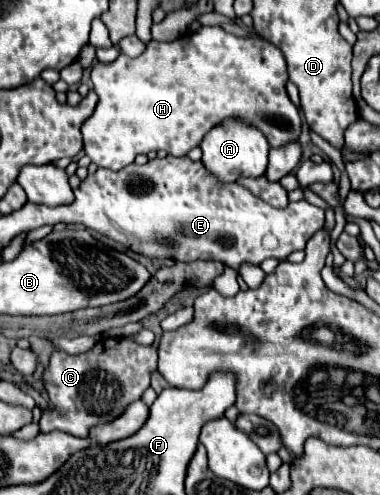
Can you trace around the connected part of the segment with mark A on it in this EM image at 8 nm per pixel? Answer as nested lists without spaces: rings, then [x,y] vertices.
[[[231,117],[215,125],[201,143],[203,149],[203,163],[205,167],[219,177],[219,181],[233,183],[237,177],[259,177],[267,169],[267,157],[269,157],[269,143],[265,135],[257,129],[245,123],[239,117]]]

